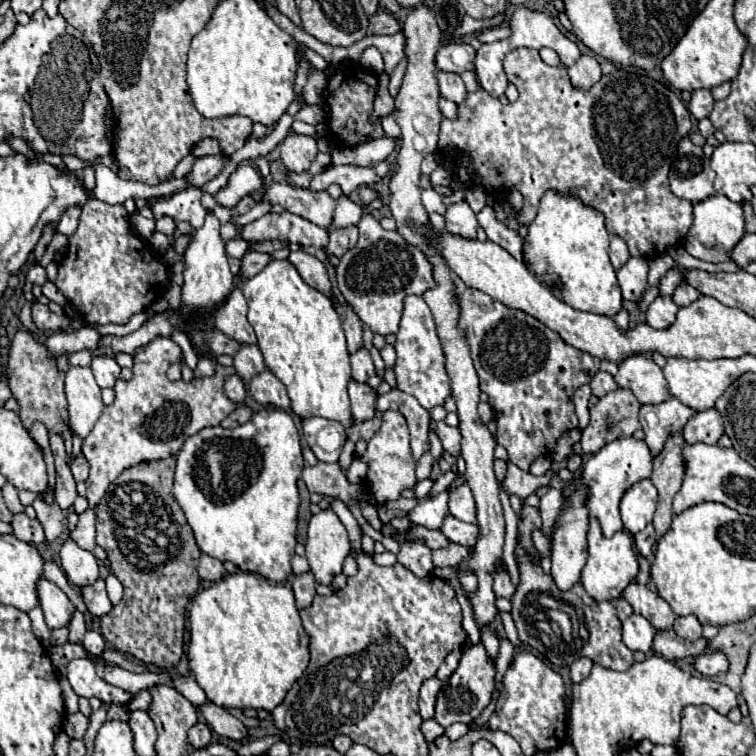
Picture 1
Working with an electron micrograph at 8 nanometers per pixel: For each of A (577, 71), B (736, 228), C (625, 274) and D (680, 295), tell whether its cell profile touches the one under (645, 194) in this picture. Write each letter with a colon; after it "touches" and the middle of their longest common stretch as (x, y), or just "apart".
A: touches (578, 87)
B: touches (691, 224)
C: touches (640, 256)
D: apart

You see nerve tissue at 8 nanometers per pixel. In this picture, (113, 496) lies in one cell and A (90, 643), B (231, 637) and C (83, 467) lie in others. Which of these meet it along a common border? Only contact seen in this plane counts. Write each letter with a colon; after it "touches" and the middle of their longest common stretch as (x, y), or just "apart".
A: touches (102, 635)
B: touches (190, 600)
C: apart

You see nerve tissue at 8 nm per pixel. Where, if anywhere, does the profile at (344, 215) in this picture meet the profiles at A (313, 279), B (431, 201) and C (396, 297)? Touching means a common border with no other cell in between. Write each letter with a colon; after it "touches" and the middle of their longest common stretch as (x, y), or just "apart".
A: apart
B: apart
C: touches (363, 216)

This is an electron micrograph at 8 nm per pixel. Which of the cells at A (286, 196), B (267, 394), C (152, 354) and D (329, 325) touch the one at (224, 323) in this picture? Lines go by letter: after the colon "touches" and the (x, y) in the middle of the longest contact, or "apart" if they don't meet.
A: apart
B: apart
C: apart
D: touches (247, 314)

